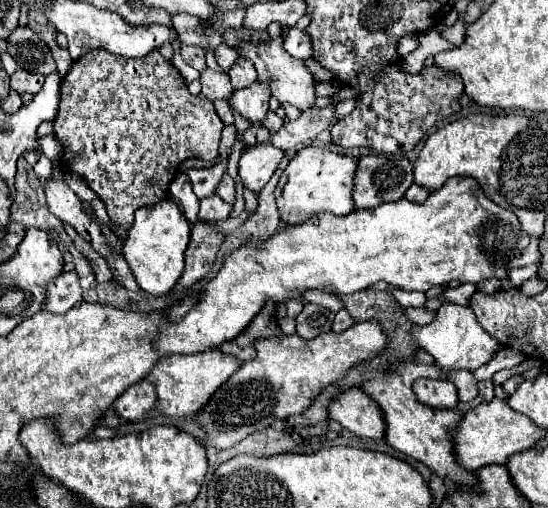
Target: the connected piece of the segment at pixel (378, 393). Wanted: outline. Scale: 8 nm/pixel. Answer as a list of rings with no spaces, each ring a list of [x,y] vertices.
[[[394,363],[394,371],[390,373],[378,373],[372,381],[364,383],[362,389],[374,397],[374,401],[378,401],[378,405],[384,411],[386,417],[386,441],[414,457],[416,461],[428,465],[440,479],[452,479],[456,485],[460,485],[462,489],[468,491],[478,491],[478,479],[474,475],[474,471],[468,471],[464,467],[458,465],[456,457],[454,457],[454,429],[456,425],[462,421],[462,413],[458,409],[434,409],[428,405],[422,405],[414,391],[412,391],[412,383],[414,379],[421,377],[439,379],[444,375],[442,369],[438,369],[436,365],[418,365],[418,363]]]

